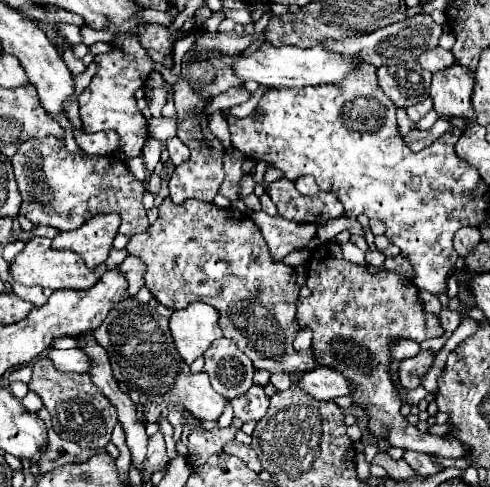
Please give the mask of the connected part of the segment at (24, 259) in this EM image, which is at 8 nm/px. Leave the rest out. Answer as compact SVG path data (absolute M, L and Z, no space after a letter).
M34 238L26 242L24 250L10 262L12 278L26 286L40 286L40 288L50 288L50 290L60 290L60 288L86 290L94 286L102 278L102 274L108 270L106 264L100 264L94 270L90 270L86 268L80 254L72 250L52 250L51 244L50 238Z

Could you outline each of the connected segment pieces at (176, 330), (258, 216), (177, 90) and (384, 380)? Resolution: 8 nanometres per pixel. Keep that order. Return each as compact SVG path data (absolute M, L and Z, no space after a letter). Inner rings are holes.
M192 304L184 310L174 310L170 316L170 334L174 346L186 364L192 364L206 348L222 336L218 314L208 304Z
M252 212L250 220L260 228L264 240L268 242L274 260L282 260L294 250L302 250L316 236L316 226L296 224L280 216L268 216L266 212Z
M178 78L178 82L174 84L174 106L178 112L178 138L190 148L190 158L188 162L176 166L170 182L168 182L168 190L170 190L170 198L172 202L184 202L188 198L198 198L202 202L212 202L218 194L218 188L224 180L224 170L222 170L222 152L224 148L218 144L218 140L214 136L208 134L206 130L206 116L196 116L196 108L202 106L202 102L206 102L200 94L196 94L192 90L192 86L184 80ZM202 122L202 128L200 128ZM214 152L214 154L212 154ZM212 154L212 156L210 156Z
M320 244L308 262L308 282L312 294L298 300L296 322L300 328L314 332L312 350L320 366L342 372L354 386L354 404L366 412L370 432L380 438L386 436L392 446L404 450L426 452L442 458L462 458L466 446L452 436L422 434L416 426L410 428L408 420L400 414L402 400L396 386L388 376L390 342L396 338L410 338L422 342L444 334L440 316L422 308L418 288L412 280L404 280L398 272L378 270L370 274L366 266L344 260L340 244Z

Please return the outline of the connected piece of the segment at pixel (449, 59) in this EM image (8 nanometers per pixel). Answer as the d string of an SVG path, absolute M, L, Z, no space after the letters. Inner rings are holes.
M436 46L434 50L426 50L424 54L420 54L418 64L420 64L424 70L438 72L438 70L444 70L444 68L452 66L452 64L454 64L454 56L452 56L450 50L444 50L444 48Z

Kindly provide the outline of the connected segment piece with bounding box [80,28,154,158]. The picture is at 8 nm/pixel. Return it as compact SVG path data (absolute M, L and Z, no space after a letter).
M132 28L126 34L118 34L110 46L112 50L108 54L98 54L94 58L98 70L92 78L90 86L80 94L80 118L84 122L86 132L106 132L116 130L122 138L122 152L128 158L140 156L144 142L148 140L148 128L142 112L136 106L134 92L144 86L148 76L152 74L152 60L146 54L146 50L140 46L138 38L134 38L136 28Z

